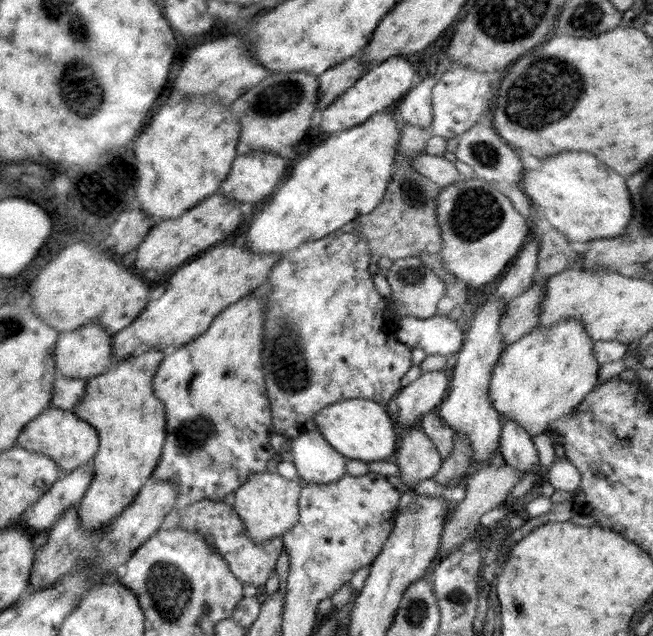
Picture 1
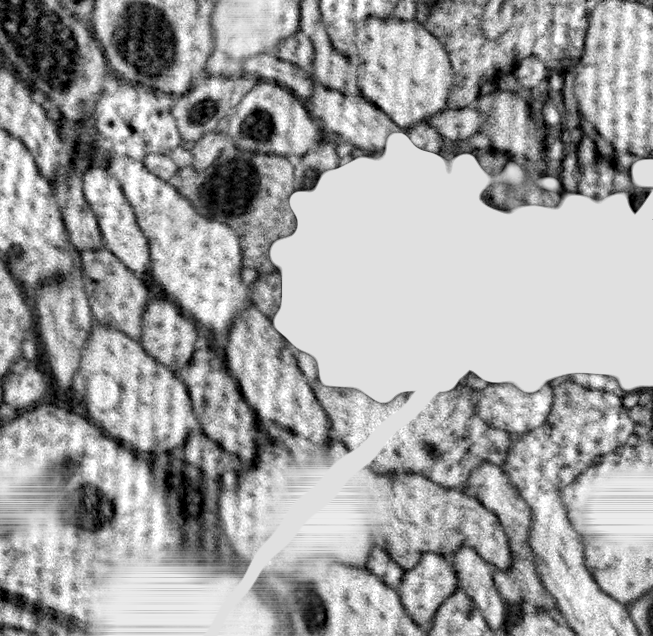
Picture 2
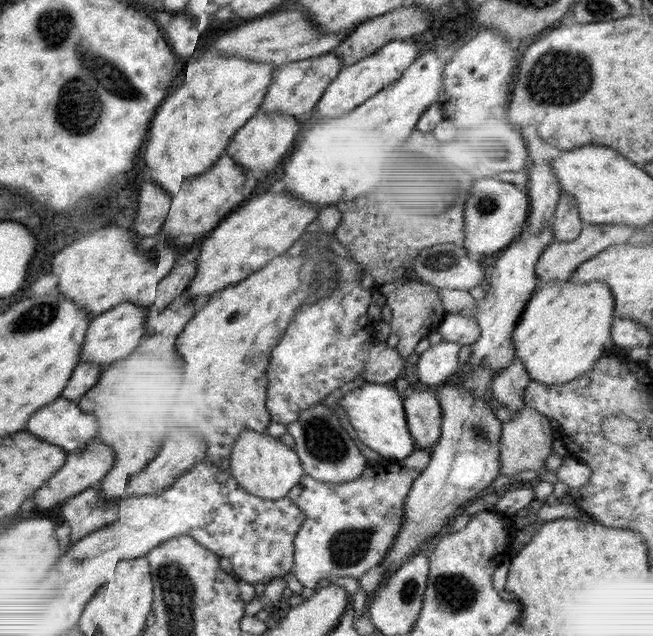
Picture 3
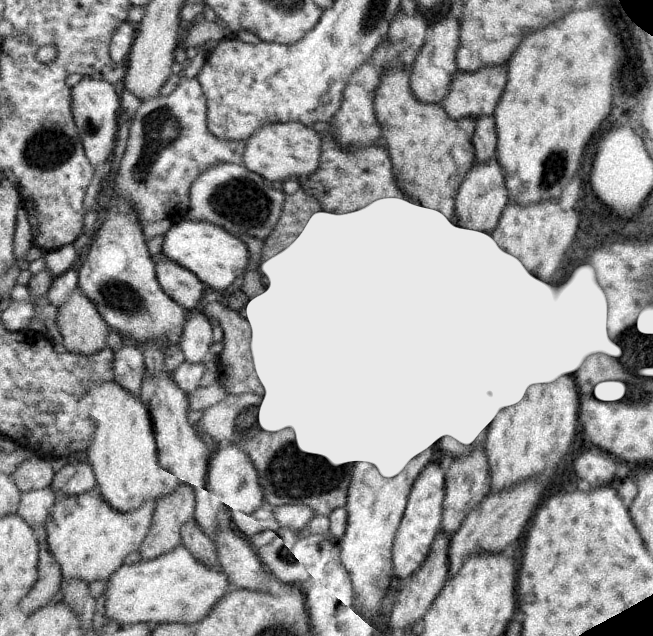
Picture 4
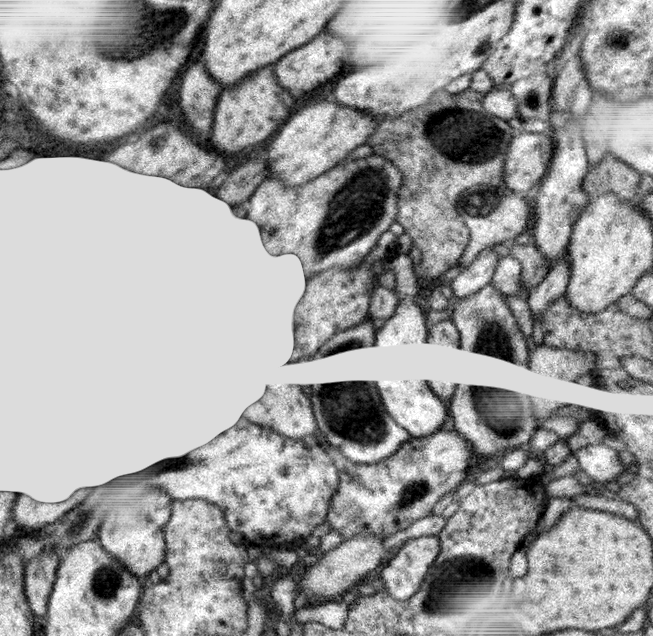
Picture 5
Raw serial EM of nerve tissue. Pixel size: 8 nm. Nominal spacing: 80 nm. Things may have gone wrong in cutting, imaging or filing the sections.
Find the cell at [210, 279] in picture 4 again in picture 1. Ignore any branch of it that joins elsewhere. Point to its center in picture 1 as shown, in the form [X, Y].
[362, 430]

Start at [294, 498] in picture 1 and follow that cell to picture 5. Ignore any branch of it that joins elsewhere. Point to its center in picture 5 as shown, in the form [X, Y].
[278, 404]

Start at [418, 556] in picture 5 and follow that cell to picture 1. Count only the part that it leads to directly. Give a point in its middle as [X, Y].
[414, 631]

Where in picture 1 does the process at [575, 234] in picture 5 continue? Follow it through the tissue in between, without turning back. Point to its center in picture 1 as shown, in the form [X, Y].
[550, 373]

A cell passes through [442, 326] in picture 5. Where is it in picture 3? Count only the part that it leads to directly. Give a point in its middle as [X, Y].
[423, 412]

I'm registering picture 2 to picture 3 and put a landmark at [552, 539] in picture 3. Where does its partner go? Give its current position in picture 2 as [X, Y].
[594, 98]

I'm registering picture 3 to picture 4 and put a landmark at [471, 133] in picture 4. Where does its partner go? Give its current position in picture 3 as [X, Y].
[95, 385]

